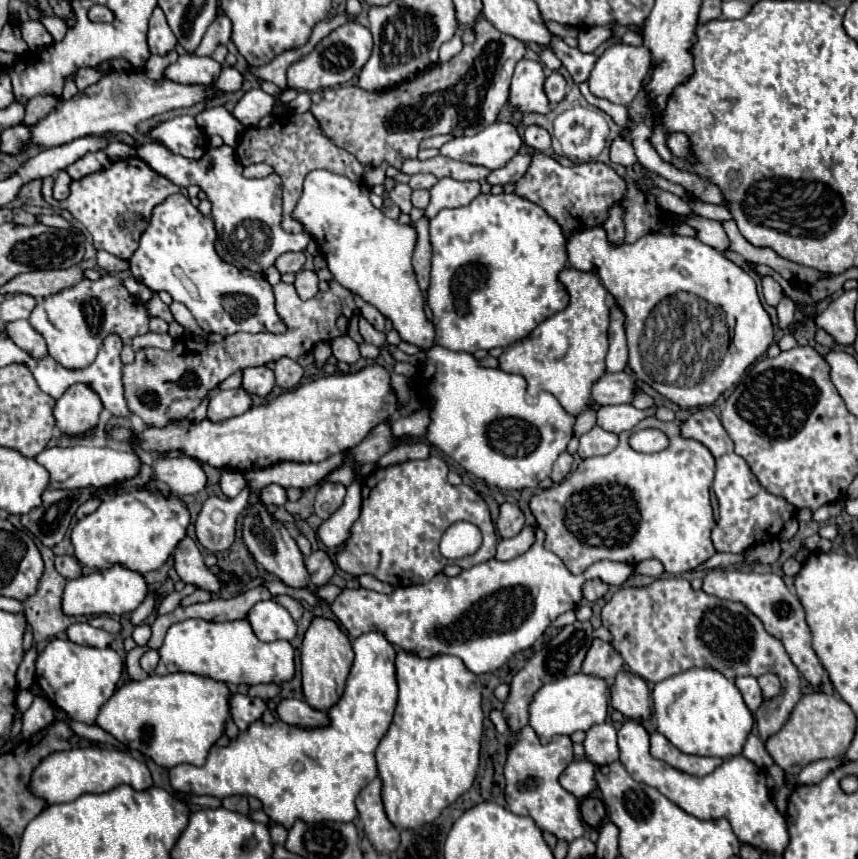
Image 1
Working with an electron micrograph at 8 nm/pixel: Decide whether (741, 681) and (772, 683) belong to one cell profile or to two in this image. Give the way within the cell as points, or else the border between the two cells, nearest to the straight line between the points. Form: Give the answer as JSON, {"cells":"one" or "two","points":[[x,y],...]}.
{"cells":"two","points":[[757,678],[758,684],[762,689],[762,696],[764,702]]}

